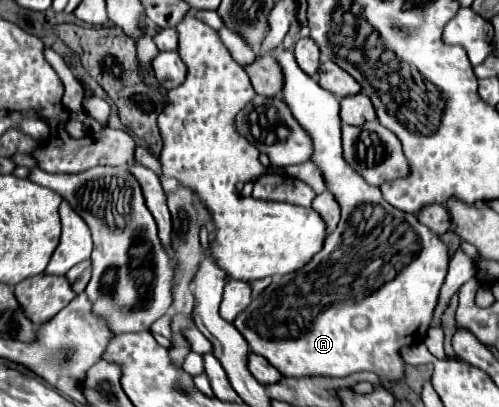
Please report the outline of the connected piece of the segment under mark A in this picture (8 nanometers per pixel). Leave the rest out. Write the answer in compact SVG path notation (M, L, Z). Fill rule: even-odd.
M293 49L279 51L275 59L283 71L281 99L289 103L289 109L293 111L297 123L301 123L301 127L305 127L305 131L309 131L309 137L313 139L313 163L323 173L329 193L337 199L341 207L341 221L337 229L325 239L323 249L305 267L279 279L273 277L273 283L261 295L257 295L245 311L235 317L233 325L245 337L245 341L249 341L249 347L257 355L263 355L285 377L347 377L359 371L371 371L389 381L395 381L403 375L399 349L403 345L421 343L425 339L427 327L431 325L439 291L447 277L450 259L448 248L437 235L429 231L429 227L421 225L415 215L391 207L381 197L379 189L373 189L361 175L353 171L353 167L349 167L349 163L345 163L341 151L341 119L337 97L321 89L317 79L301 71L293 57Z

